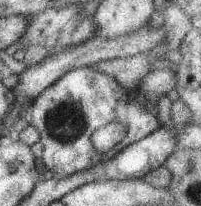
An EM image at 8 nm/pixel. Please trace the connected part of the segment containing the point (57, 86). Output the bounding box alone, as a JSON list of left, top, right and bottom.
[28,66,159,179]

